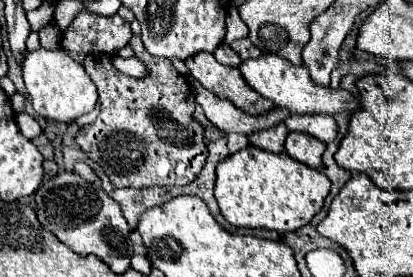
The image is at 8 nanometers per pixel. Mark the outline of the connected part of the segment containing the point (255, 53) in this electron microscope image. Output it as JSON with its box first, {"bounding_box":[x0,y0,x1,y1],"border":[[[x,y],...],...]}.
{"bounding_box":[230,38,260,60],"border":[[[242,38],[242,40],[234,40],[230,44],[230,48],[242,58],[242,60],[250,60],[250,58],[258,58],[260,56],[260,50],[256,46],[252,46],[248,42],[248,38]]]}

